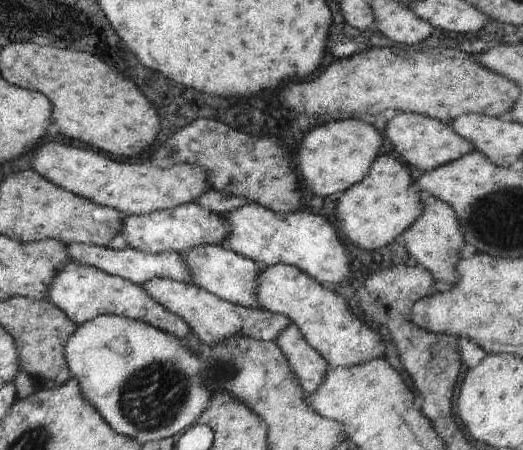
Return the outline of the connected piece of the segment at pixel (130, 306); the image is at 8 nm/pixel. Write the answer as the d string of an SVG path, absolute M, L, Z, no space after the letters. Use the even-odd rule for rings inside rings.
M72 261L53 277L46 299L62 310L77 326L101 315L117 315L144 322L178 340L184 340L192 334L184 320L165 310L147 296L142 286L134 285L128 280L108 274L93 266L81 265L76 261Z

